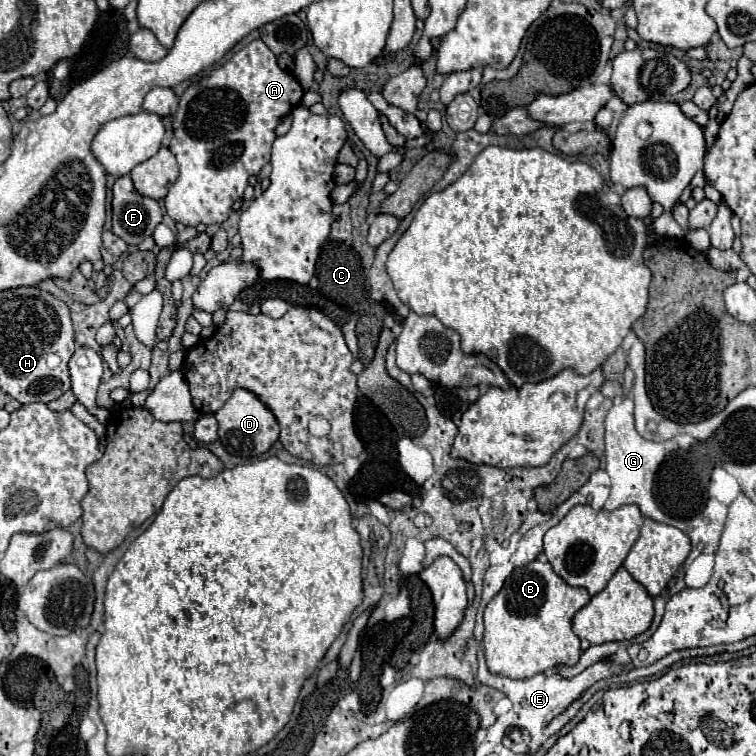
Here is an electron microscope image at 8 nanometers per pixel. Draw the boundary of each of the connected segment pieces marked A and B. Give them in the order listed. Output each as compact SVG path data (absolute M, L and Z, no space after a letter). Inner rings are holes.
M255 39L243 49L239 49L223 67L209 71L205 77L193 81L179 99L179 109L173 115L173 139L169 149L175 153L179 163L179 177L169 187L165 197L167 215L187 227L199 223L213 225L223 223L233 211L233 203L243 197L247 181L251 175L259 175L261 167L271 159L271 145L275 141L275 129L279 121L301 105L303 87L297 77L281 69L273 51Z
M539 559L515 569L507 579L503 589L485 607L485 637L483 649L487 667L491 673L501 673L511 679L527 679L539 671L547 671L559 665L575 665L581 655L581 639L571 629L573 615L587 605L591 595L583 587L567 585L551 567L551 563L541 563Z

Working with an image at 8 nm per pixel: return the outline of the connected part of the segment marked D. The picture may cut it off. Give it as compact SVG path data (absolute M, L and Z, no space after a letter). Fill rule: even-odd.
M235 389L229 401L215 413L219 421L219 439L223 447L241 457L257 457L261 453L267 453L271 445L279 439L279 423L271 409L251 391L247 389Z

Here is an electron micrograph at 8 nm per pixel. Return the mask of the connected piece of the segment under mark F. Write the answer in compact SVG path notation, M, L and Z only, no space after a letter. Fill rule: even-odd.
M123 175L113 185L113 233L127 245L139 245L151 237L161 223L163 213L155 199L135 191L129 175Z

